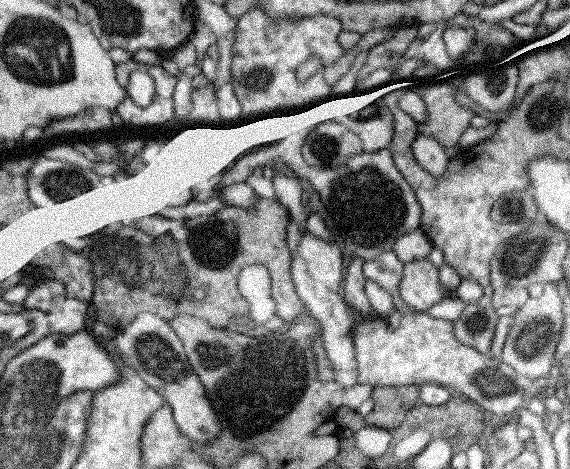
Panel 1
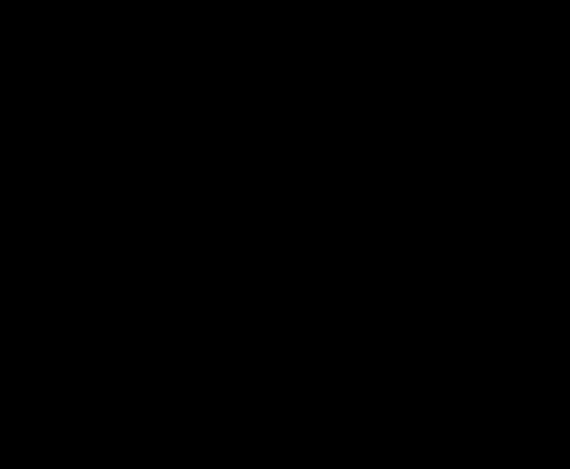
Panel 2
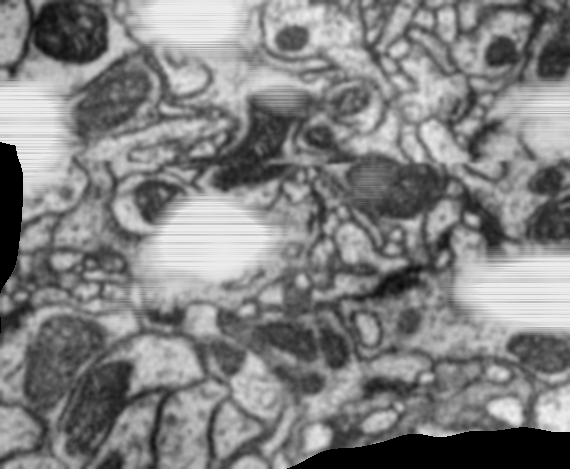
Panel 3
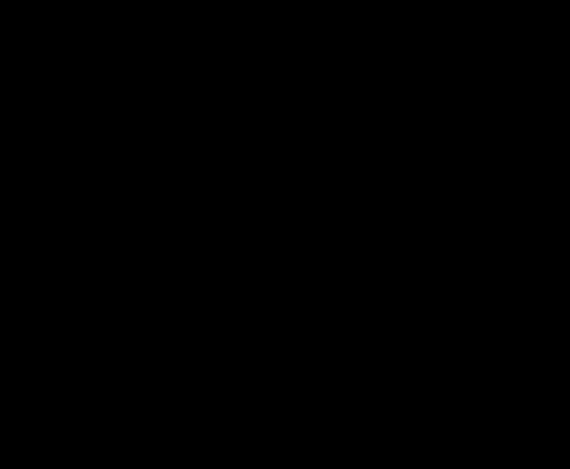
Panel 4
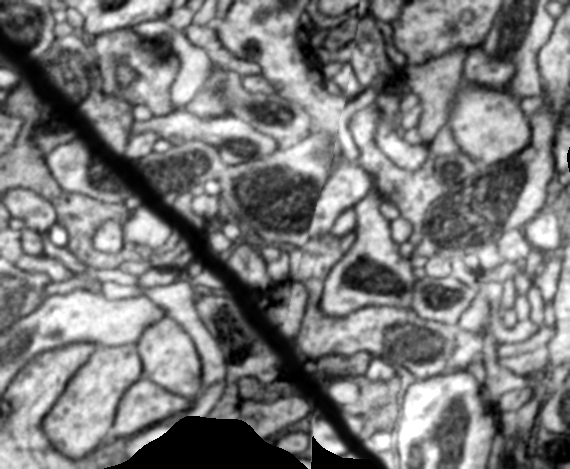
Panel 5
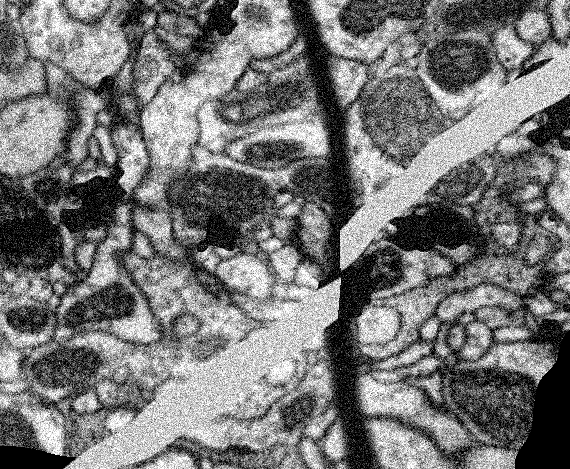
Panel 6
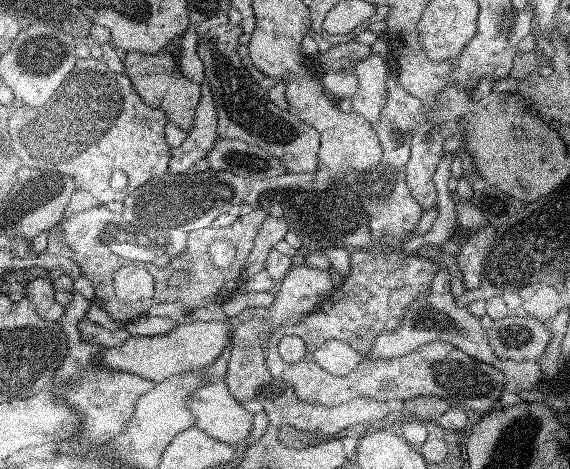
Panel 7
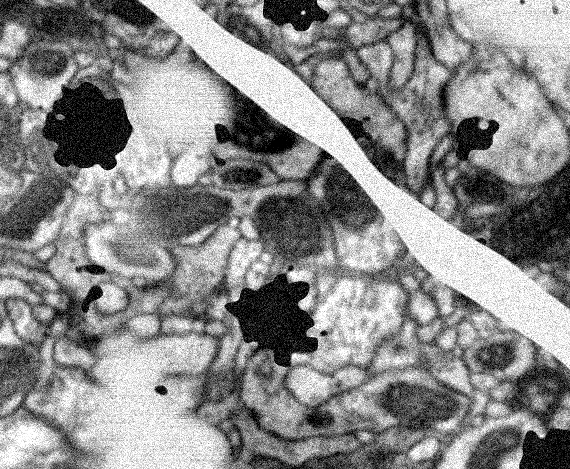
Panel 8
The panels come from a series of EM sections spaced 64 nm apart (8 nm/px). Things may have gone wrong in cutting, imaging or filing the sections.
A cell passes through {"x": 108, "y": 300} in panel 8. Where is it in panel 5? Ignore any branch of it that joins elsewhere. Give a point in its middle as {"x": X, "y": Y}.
{"x": 109, "y": 238}

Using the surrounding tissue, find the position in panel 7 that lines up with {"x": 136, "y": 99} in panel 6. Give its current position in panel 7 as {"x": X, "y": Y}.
{"x": 388, "y": 127}

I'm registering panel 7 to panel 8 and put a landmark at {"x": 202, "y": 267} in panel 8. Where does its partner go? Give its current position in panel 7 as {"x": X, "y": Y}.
{"x": 226, "y": 250}

